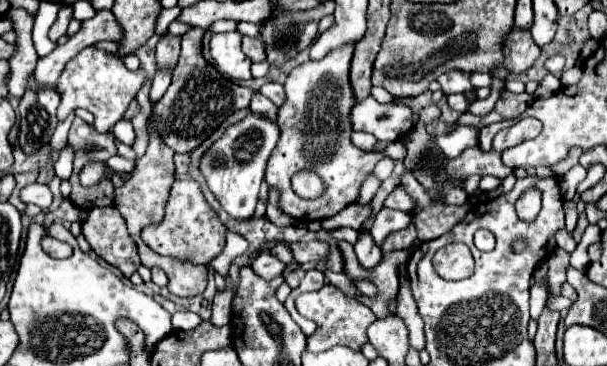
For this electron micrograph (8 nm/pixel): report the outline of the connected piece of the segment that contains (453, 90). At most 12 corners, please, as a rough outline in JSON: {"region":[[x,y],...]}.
{"region":[[462,70],[440,74],[444,94],[464,94],[474,90],[470,74]]}

